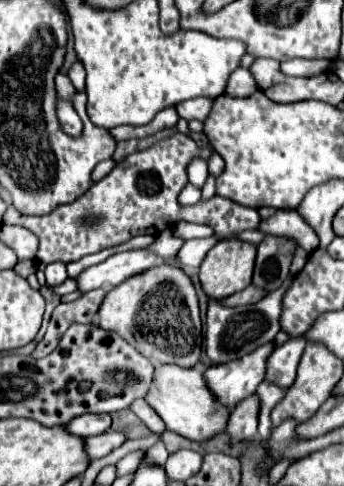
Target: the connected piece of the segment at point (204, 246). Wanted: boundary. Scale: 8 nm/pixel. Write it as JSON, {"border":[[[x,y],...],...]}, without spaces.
{"border":[[[206,237],[206,239],[188,239],[184,241],[184,245],[180,247],[176,261],[186,265],[186,267],[200,267],[202,259],[206,257],[206,253],[218,243],[220,239],[216,237]]]}

